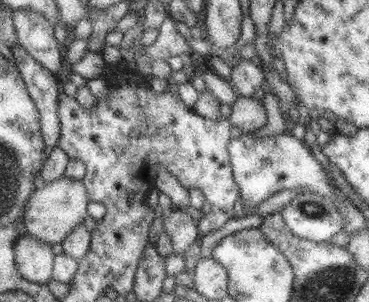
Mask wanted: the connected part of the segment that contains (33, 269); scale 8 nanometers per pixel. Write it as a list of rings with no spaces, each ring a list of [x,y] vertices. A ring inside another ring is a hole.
[[[28,234],[20,238],[16,247],[20,272],[28,280],[46,286],[55,278],[56,252],[52,244],[38,240],[35,235]]]

